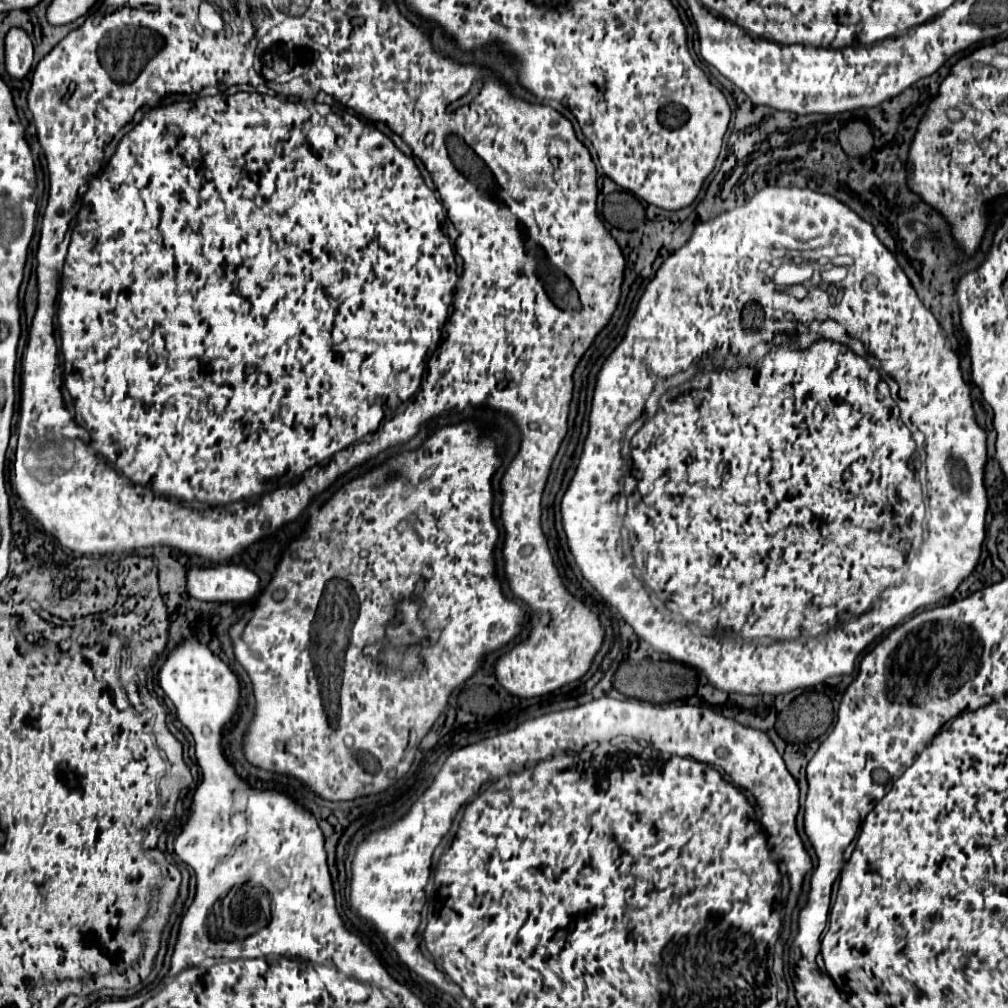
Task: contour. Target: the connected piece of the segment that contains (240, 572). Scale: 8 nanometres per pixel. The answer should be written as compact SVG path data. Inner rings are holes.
M239 565L191 567L187 591L201 601L249 601L259 593L259 577Z

